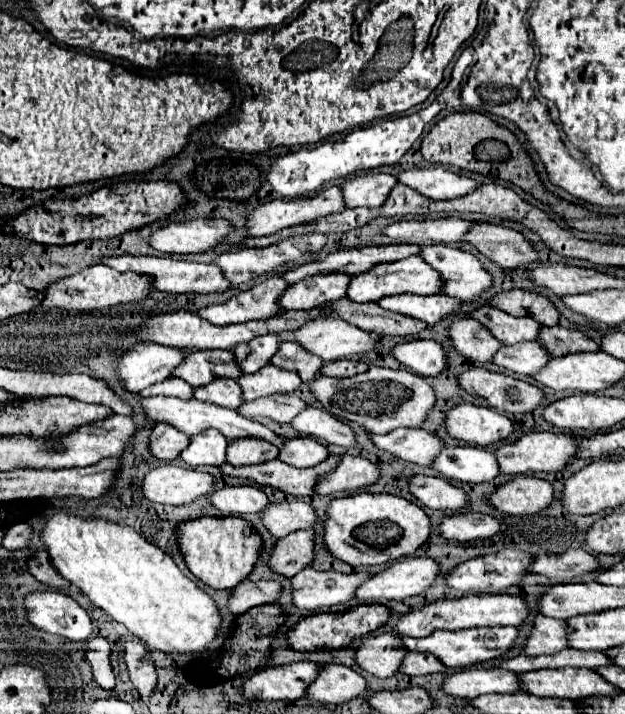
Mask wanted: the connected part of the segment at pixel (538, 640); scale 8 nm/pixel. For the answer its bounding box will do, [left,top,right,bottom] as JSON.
[523,615,569,655]

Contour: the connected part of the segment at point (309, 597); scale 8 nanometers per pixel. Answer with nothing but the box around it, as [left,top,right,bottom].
[293,567,353,611]

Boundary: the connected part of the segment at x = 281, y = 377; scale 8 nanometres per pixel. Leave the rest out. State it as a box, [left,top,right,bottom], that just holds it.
[237,365,301,401]

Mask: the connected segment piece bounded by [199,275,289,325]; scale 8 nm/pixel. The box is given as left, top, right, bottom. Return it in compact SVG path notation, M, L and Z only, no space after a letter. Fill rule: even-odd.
M273 275L261 283L255 283L247 291L239 293L237 297L221 303L211 305L199 311L199 315L215 325L231 325L231 323L245 323L251 319L269 319L281 311L277 307L277 299L281 299L281 291L289 287L281 277Z

